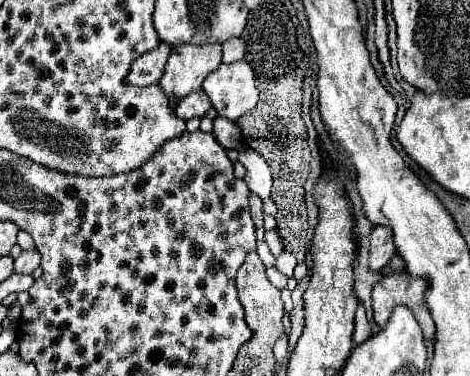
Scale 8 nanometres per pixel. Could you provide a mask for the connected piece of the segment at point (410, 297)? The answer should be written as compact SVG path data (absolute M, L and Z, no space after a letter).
M395 271L385 275L375 287L373 287L373 319L379 327L385 327L391 311L395 305L405 305L413 311L417 323L423 329L425 339L435 337L435 323L431 319L431 313L423 301L423 291L427 287L427 281L421 277L413 277L407 271Z

